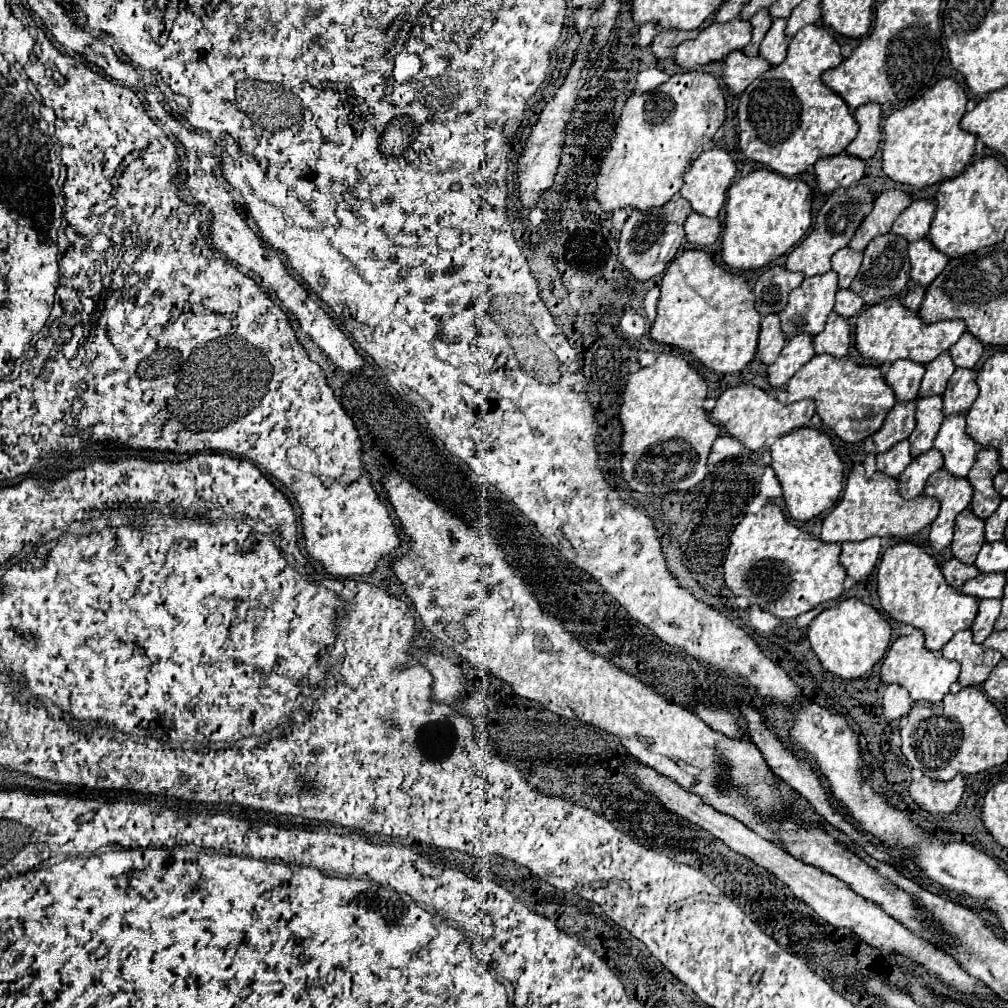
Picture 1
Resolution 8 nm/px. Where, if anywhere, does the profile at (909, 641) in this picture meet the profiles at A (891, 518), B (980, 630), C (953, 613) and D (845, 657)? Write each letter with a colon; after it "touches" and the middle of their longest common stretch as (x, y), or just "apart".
A: apart
B: apart
C: touches (924, 641)
D: touches (886, 652)

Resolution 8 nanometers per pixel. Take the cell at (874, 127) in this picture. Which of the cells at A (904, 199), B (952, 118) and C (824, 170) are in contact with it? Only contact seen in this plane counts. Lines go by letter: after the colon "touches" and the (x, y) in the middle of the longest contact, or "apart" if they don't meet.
A: apart
B: touches (883, 134)
C: touches (855, 155)

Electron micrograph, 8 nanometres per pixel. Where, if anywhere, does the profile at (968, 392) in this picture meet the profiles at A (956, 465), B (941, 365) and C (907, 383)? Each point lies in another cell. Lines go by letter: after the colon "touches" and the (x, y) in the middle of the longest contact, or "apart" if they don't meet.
A: touches (955, 414)
B: touches (948, 381)
C: apart

